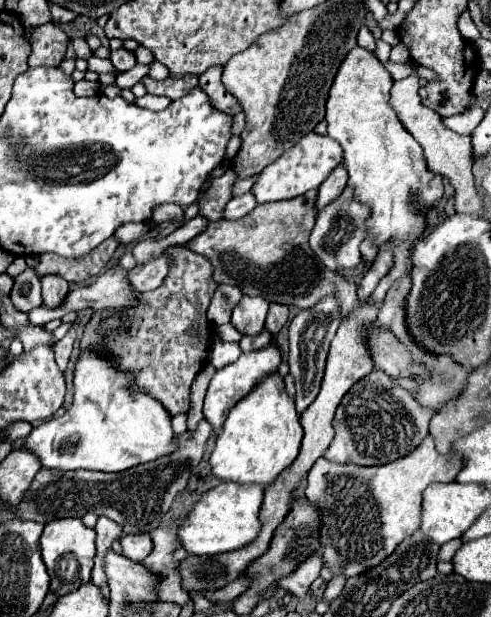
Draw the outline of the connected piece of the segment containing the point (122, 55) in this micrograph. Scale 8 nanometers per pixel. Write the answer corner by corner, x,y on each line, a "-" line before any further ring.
116,49
116,51
112,51
112,53
110,53
110,59
112,59
112,63
116,65
118,71
128,71
128,69
132,69
132,67
136,65
134,53
132,53
132,51
126,51
126,49

